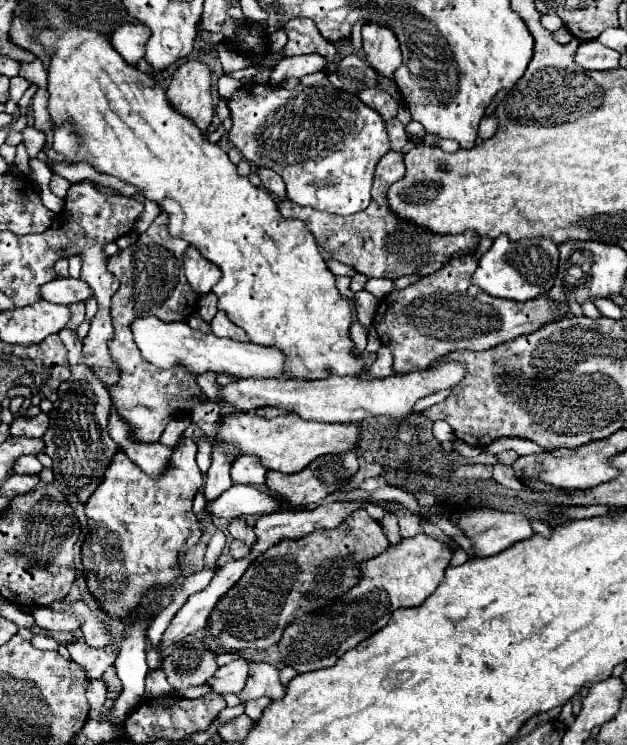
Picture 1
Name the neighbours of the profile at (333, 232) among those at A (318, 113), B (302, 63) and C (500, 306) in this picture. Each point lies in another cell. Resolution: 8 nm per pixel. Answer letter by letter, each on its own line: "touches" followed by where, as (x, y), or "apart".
A: touches (350, 214)
B: apart
C: touches (436, 270)

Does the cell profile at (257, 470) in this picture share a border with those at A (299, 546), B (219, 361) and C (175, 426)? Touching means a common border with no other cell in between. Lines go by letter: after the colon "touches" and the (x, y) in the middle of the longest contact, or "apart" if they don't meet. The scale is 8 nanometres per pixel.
A: apart
B: apart
C: apart

